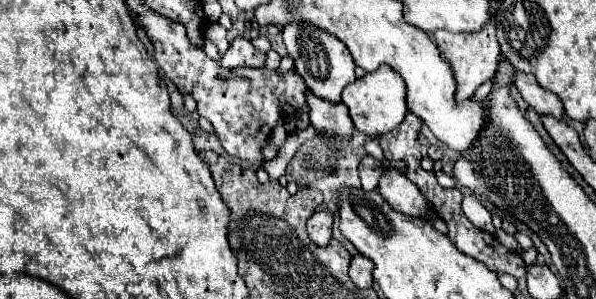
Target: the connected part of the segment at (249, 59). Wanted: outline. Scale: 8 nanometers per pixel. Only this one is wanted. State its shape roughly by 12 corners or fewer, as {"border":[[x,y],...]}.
{"border":[[236,38],[220,58],[224,68],[262,68],[266,54]]}

